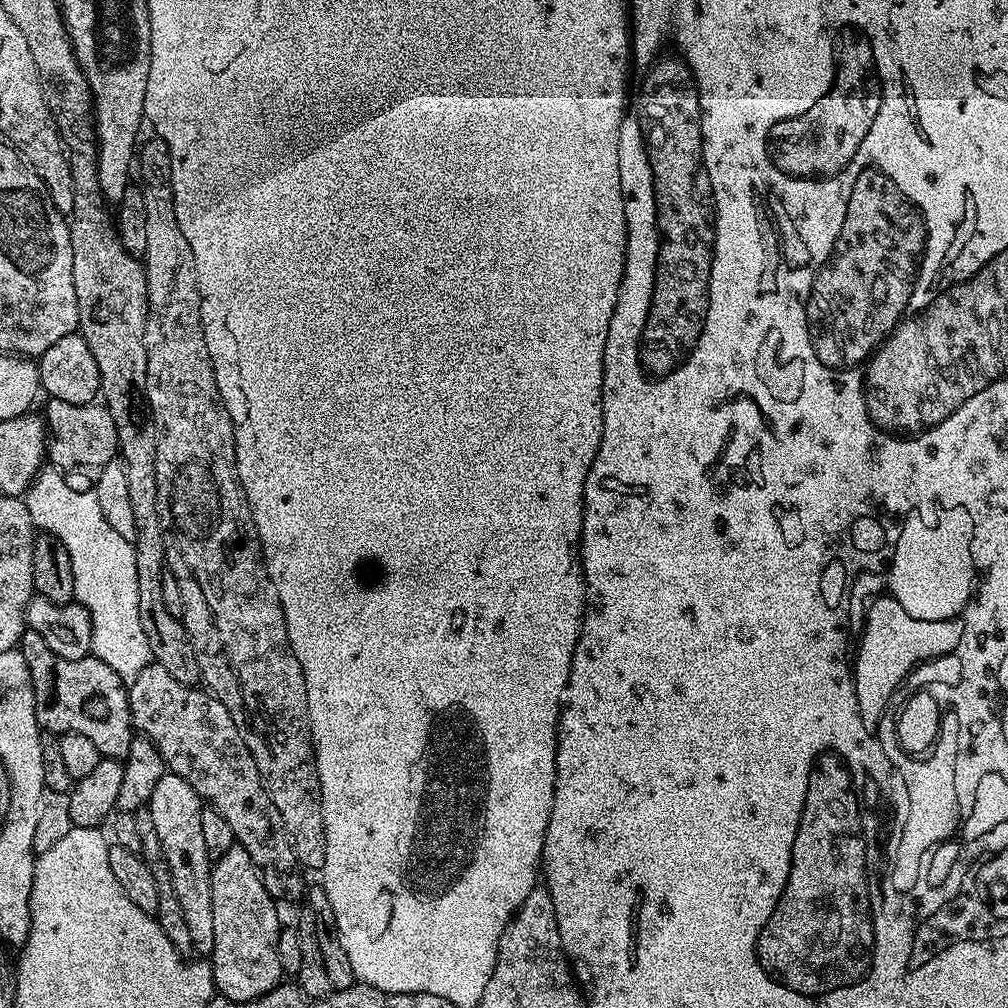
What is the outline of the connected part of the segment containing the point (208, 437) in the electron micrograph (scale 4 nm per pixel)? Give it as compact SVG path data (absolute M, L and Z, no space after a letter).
M145 139L138 148L138 176L140 172L140 179L138 180L142 185L145 198L147 231L146 250L142 257L142 263L144 272L152 272L152 320L146 320L146 334L144 335L144 341L146 342L146 390L144 395L150 405L151 415L154 417L158 510L160 511L160 521L162 522L164 541L166 542L166 554L164 555L166 568L167 571L174 574L174 578L178 578L178 587L184 588L184 614L182 619L184 628L192 628L192 636L196 636L196 644L192 649L196 652L198 658L203 687L211 692L217 700L220 700L222 706L226 706L226 710L230 710L230 718L234 718L234 726L238 726L238 734L242 734L242 738L258 766L260 776L268 787L270 798L274 802L274 806L278 806L278 814L282 814L282 822L286 826L292 849L296 855L296 861L300 863L301 869L316 868L316 870L320 870L323 869L324 859L328 855L326 854L326 834L322 822L322 794L320 793L320 779L316 769L316 752L312 748L312 731L308 725L306 682L302 674L300 660L296 657L296 651L288 645L288 631L286 630L284 611L280 605L278 594L272 589L271 582L268 581L268 569L264 567L264 554L260 551L258 530L254 526L254 518L244 488L236 477L236 447L234 446L234 430L236 428L232 425L232 419L226 410L226 406L220 401L214 370L210 362L210 354L206 350L202 318L200 317L200 291L198 290L196 271L194 270L194 254L190 242L186 242L186 238L178 226L174 206L172 205L172 175L170 174L172 159L170 158L170 150L164 140L151 139L148 141Z

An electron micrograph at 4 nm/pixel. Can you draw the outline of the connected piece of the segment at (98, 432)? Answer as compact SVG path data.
M49 399L42 409L46 425L46 456L51 467L59 468L65 474L95 478L106 466L106 462L117 459L118 430L114 418L103 403L71 404Z

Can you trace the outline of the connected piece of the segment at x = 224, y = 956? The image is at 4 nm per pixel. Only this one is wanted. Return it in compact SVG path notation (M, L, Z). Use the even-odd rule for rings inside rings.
M241 844L226 850L212 866L212 897L214 898L214 950L210 957L212 977L219 995L228 1000L246 1002L264 996L281 983L282 973L278 958L278 938L282 921L276 913L277 901L266 890L264 879L254 866L250 854Z

